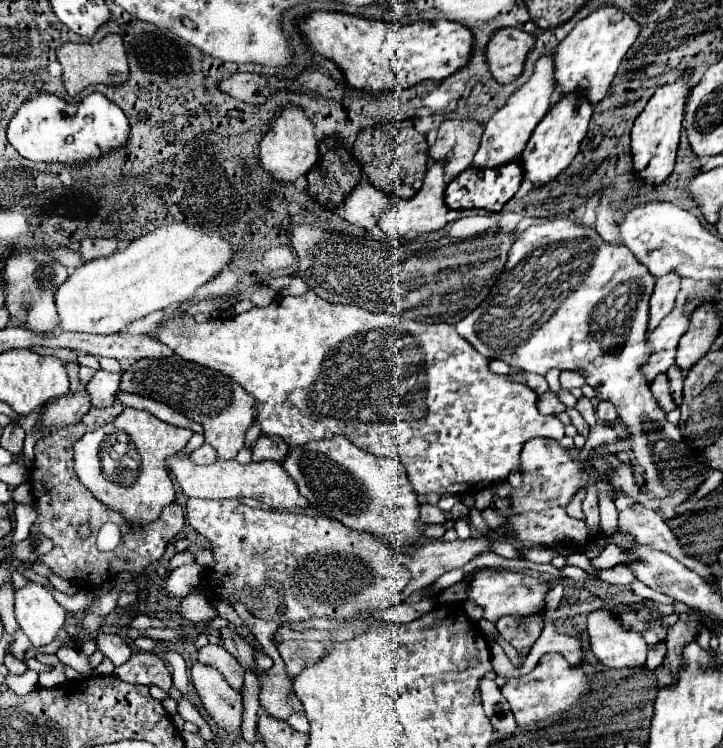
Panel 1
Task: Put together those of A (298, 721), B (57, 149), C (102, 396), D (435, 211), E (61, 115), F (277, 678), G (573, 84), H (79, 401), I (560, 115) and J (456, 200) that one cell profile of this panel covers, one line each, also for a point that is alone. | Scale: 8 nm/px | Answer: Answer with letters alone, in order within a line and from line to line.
A
B E
C
D
F
G
H
I
J

